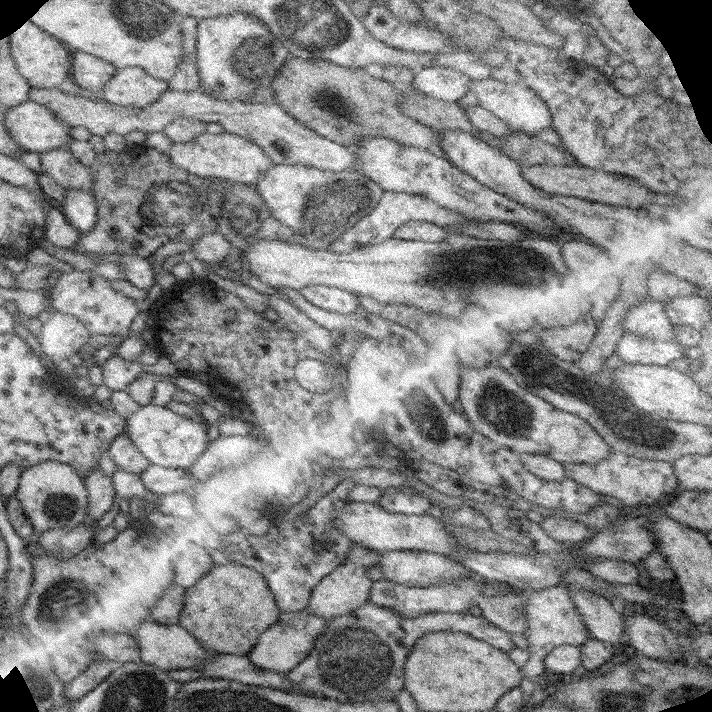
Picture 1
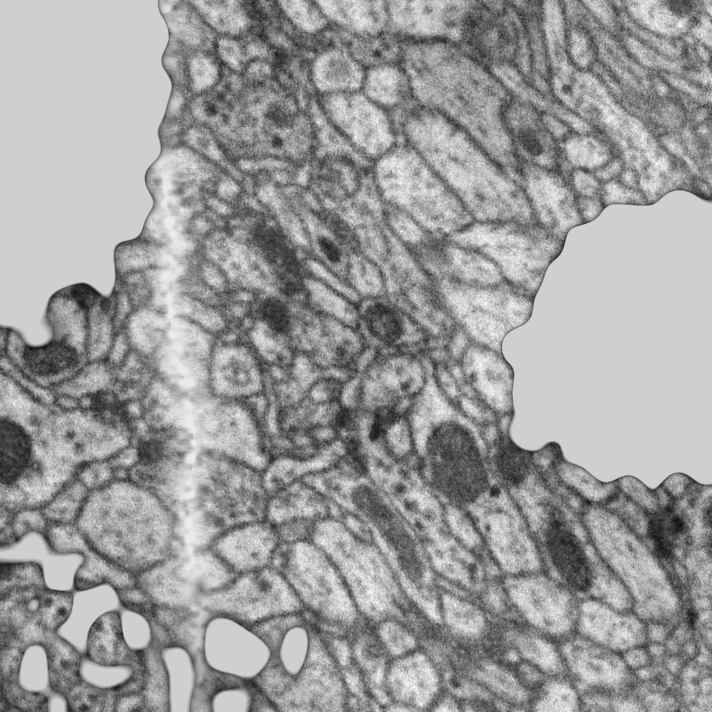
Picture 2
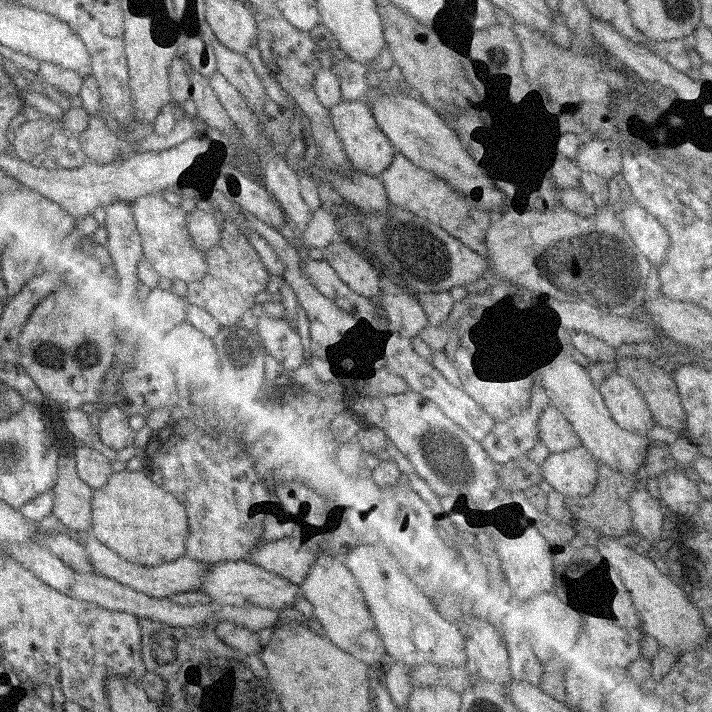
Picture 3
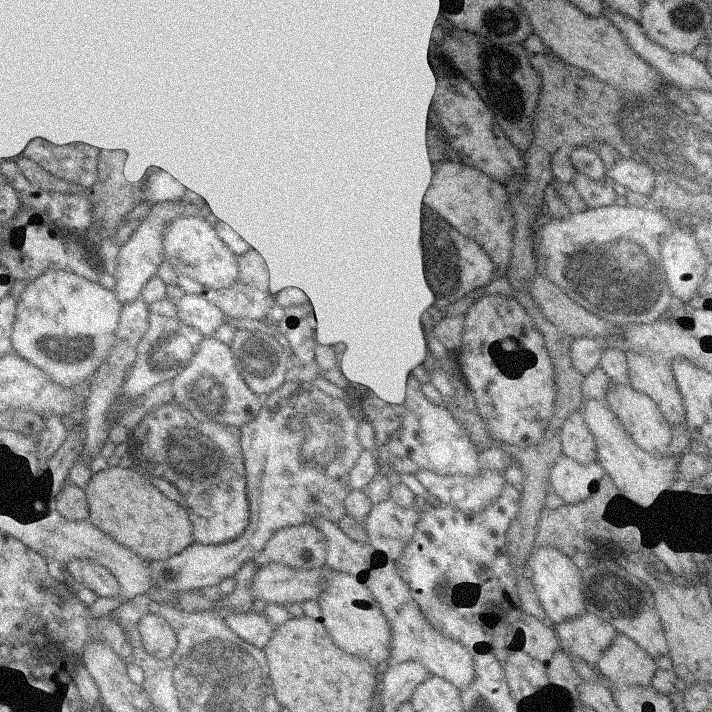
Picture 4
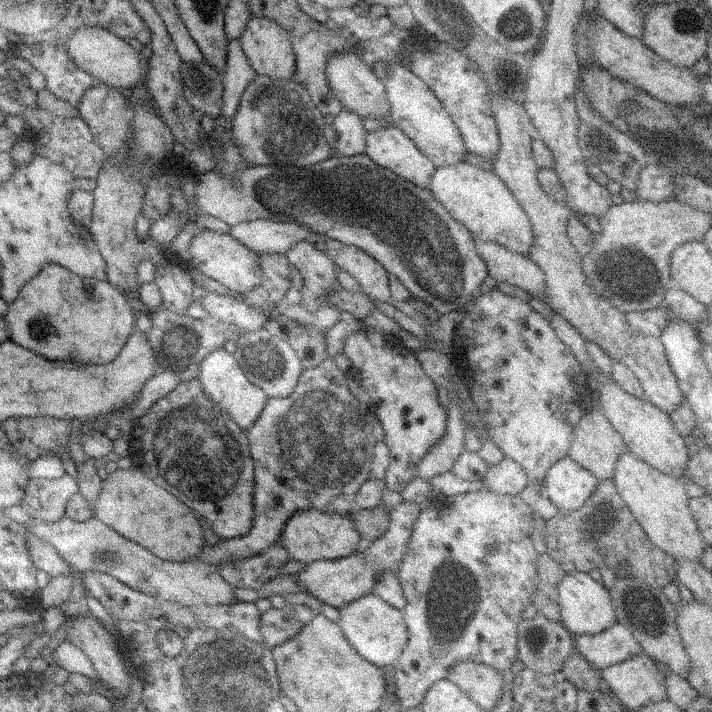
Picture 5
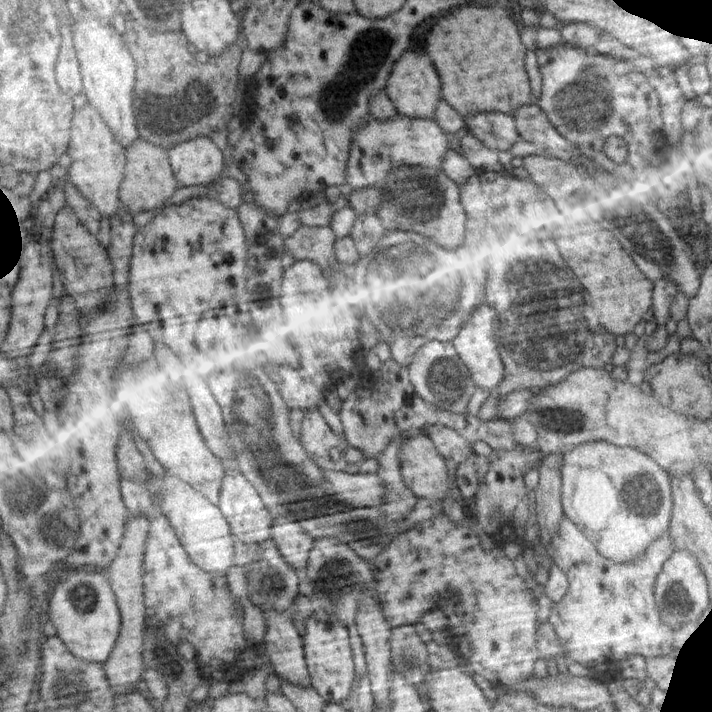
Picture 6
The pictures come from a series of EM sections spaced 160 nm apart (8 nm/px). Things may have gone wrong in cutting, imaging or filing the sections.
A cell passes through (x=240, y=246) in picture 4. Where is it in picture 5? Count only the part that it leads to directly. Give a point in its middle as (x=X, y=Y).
(x=262, y=237)

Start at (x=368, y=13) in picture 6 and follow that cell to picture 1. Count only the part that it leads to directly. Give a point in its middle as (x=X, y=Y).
(x=554, y=621)

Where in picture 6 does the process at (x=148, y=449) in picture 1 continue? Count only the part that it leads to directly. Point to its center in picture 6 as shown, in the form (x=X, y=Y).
(x=475, y=344)

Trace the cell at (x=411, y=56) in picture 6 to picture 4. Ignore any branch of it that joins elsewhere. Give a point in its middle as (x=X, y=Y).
(x=355, y=623)

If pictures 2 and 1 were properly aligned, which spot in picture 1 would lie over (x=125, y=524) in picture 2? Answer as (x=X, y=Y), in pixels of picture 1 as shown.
(x=236, y=601)

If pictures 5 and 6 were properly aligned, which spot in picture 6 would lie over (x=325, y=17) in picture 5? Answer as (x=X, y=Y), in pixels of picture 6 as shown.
(x=273, y=681)

